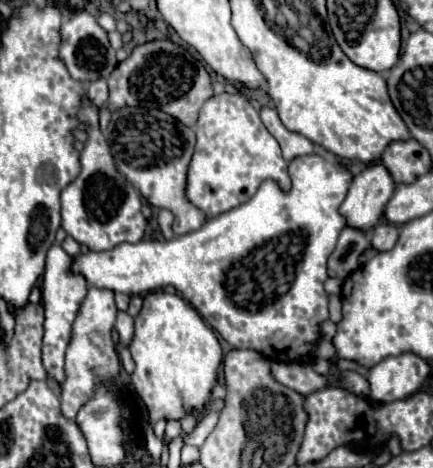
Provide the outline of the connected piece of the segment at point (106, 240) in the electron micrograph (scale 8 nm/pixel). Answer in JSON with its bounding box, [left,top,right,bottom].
[62,97,148,251]

